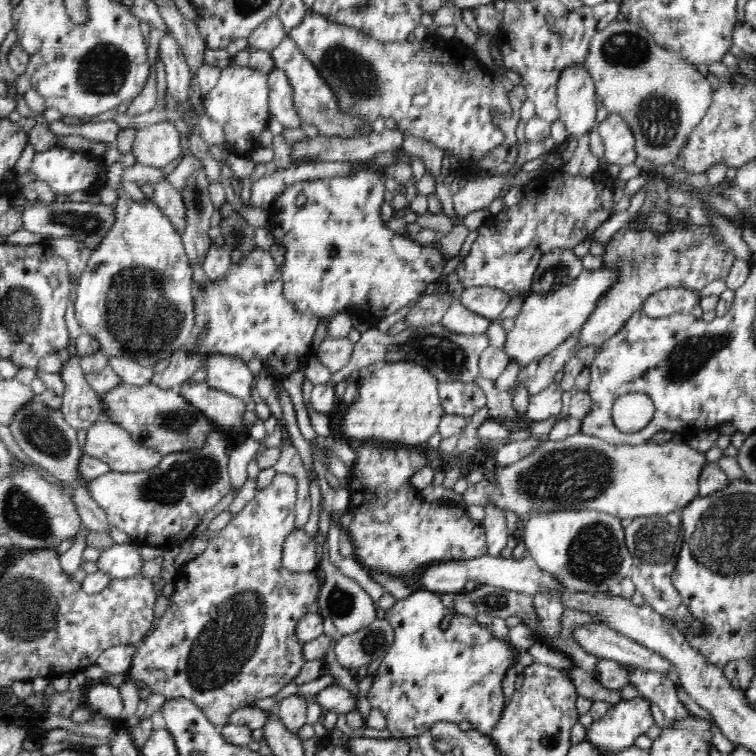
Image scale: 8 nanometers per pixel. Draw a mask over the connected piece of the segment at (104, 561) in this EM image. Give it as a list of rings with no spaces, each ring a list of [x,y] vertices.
[[[118,544],[104,549],[97,556],[97,567],[100,572],[110,576],[110,579],[128,579],[141,575],[142,566],[145,561],[142,560],[140,549],[131,544]]]

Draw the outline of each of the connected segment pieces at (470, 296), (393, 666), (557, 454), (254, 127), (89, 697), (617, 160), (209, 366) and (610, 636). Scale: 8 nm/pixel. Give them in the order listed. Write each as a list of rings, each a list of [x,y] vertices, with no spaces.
[[[480,286],[465,288],[460,301],[468,310],[494,321],[508,306],[510,298],[500,289]]]
[[[420,589],[404,600],[397,600],[385,612],[385,619],[394,631],[394,640],[371,676],[370,690],[365,696],[372,708],[382,711],[386,728],[394,739],[409,741],[412,737],[418,738],[420,733],[430,732],[438,722],[459,725],[466,721],[480,734],[494,732],[498,726],[505,705],[502,678],[508,668],[516,666],[520,652],[516,645],[494,637],[486,627],[467,615],[447,614],[448,610],[438,594]]]
[[[581,432],[568,436],[564,440],[546,441],[534,453],[508,467],[497,467],[497,484],[485,479],[477,484],[469,484],[462,494],[466,505],[497,506],[508,509],[523,523],[532,512],[566,512],[566,510],[594,510],[610,514],[622,520],[646,516],[665,516],[682,511],[699,496],[699,479],[703,469],[710,464],[702,452],[691,448],[682,440],[670,440],[664,444],[645,442],[640,445],[609,444],[596,436],[587,436]]]
[[[233,64],[223,69],[216,86],[203,95],[204,113],[224,127],[225,144],[232,151],[250,153],[260,146],[258,136],[269,120],[267,75],[258,69]]]
[[[105,682],[91,684],[86,688],[84,702],[89,703],[96,712],[121,722],[124,705],[117,686],[107,685]]]
[[[608,114],[600,124],[597,133],[604,143],[604,156],[608,164],[618,166],[634,163],[637,157],[635,138],[628,123],[618,114]]]
[[[210,354],[202,363],[206,370],[205,381],[210,388],[227,392],[244,403],[250,400],[254,390],[254,374],[241,358]]]
[[[604,623],[580,625],[573,630],[573,637],[586,652],[598,658],[666,674],[675,670],[671,660],[666,660],[666,657],[652,652]]]

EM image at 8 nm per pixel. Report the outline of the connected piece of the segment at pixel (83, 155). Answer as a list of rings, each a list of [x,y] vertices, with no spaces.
[[[56,146],[44,152],[37,152],[31,164],[32,172],[38,180],[43,180],[50,186],[52,192],[60,196],[74,194],[78,190],[88,191],[92,186],[107,181],[107,165],[98,154],[86,151],[73,151],[71,149]]]

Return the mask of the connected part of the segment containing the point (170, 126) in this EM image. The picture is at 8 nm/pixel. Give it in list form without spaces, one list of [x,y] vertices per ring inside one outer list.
[[[161,121],[138,129],[132,148],[137,162],[163,168],[180,156],[180,132],[172,121]]]

